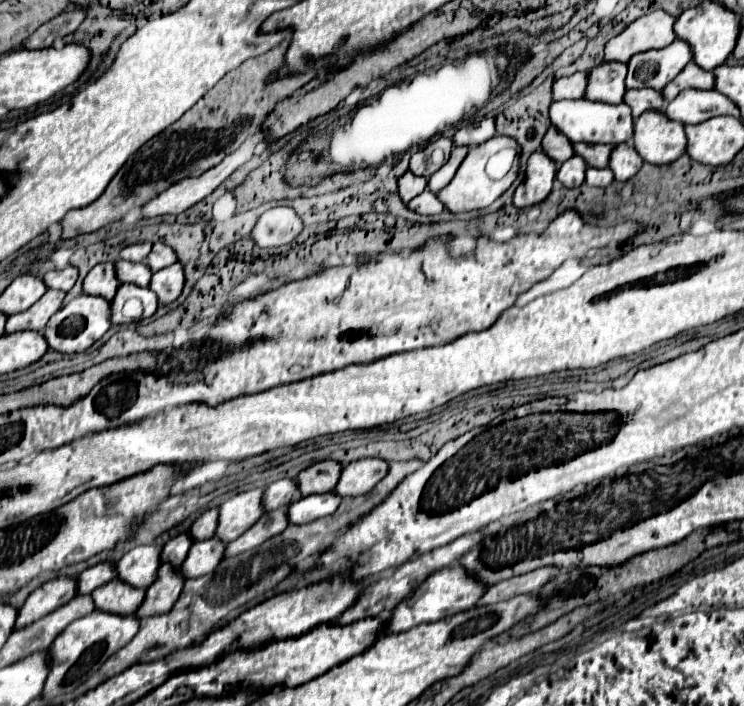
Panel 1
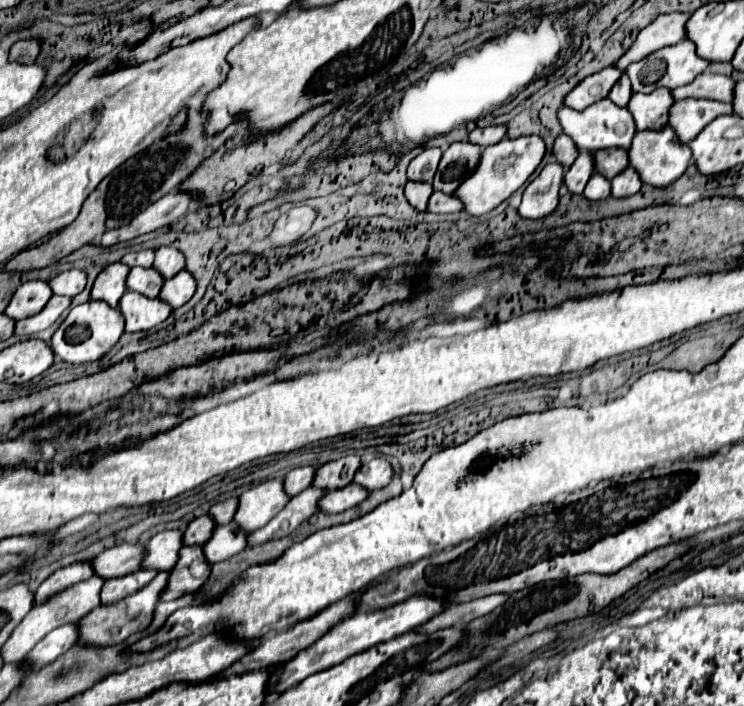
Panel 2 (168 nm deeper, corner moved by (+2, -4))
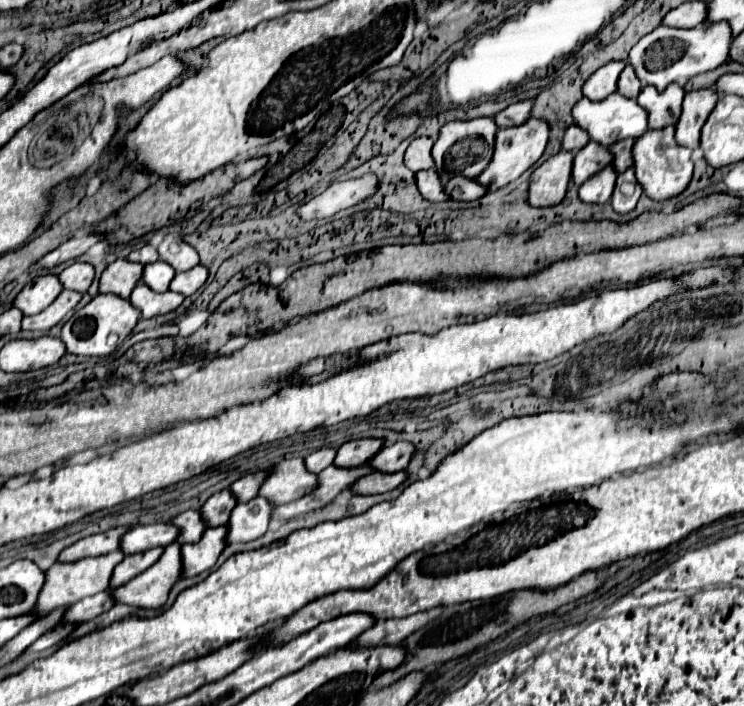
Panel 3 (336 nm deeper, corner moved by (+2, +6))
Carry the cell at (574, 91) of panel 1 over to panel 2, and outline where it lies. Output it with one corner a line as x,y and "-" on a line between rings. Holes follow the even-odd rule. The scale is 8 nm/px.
606,68
586,80
582,80
568,96
566,96
566,106
574,108
574,110
582,110
588,108
590,104
602,100
608,96
610,88
618,82
618,78
624,74
624,70
620,68

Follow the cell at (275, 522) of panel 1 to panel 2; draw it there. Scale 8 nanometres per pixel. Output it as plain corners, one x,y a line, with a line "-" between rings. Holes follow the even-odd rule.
310,486
304,492
296,494
278,516
274,516
266,526
262,526
250,534
250,546
258,546
258,544
264,544
274,538
290,536
304,520
308,520
310,516
320,512
318,502
326,492
328,490
324,490
324,488

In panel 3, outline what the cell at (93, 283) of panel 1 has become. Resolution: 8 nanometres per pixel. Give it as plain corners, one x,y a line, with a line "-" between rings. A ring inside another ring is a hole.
118,258
116,262
108,264
108,268
102,272
100,292
104,294
110,292
120,298
128,298
140,278
142,278
142,264

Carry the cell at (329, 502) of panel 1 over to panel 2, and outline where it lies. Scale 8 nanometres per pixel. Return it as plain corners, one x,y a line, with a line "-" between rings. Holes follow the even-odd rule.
352,482
348,486
344,486
344,488
338,488
338,490
328,492
326,498
322,498
320,508
322,508
322,512
330,512
330,514
344,512
348,508
358,506
366,498
368,498
368,490

